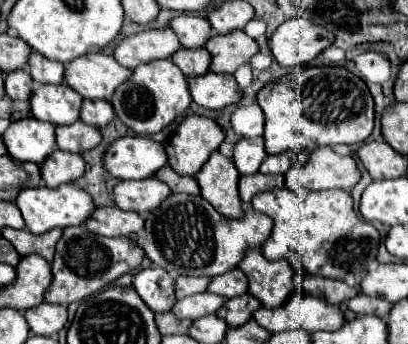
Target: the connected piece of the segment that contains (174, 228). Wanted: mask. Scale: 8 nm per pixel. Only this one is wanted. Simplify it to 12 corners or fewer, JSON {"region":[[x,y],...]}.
{"region":[[173,193],[143,213],[143,251],[173,279],[215,277],[261,247],[273,219],[229,219]]}

